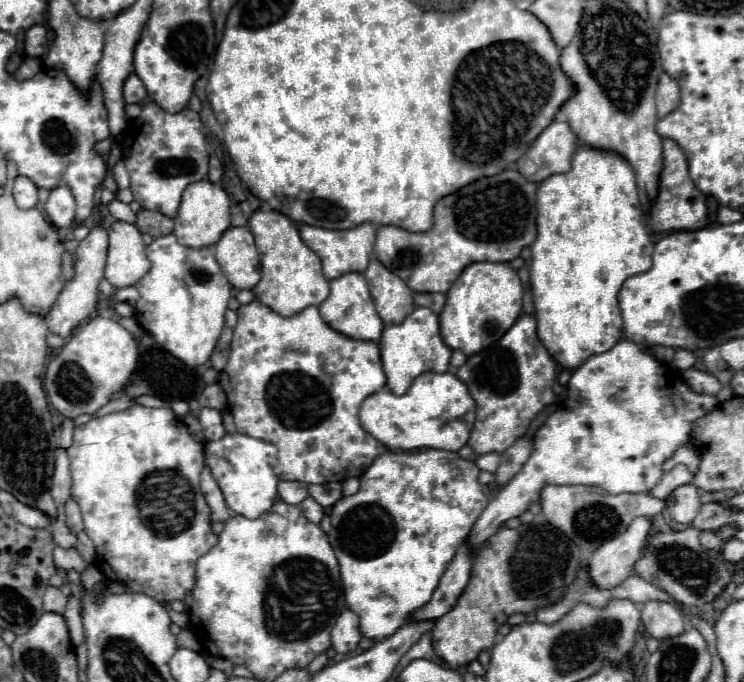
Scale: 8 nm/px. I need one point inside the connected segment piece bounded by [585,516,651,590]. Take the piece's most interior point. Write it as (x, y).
(610, 564)

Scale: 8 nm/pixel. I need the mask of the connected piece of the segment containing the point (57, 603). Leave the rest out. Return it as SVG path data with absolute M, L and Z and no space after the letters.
M49 586L49 588L45 590L45 598L43 598L43 610L63 614L65 604L67 604L67 596L65 596L65 594L63 594L59 588Z

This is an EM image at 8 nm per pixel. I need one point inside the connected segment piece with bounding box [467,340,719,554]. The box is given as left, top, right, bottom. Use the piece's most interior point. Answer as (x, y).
(622, 419)

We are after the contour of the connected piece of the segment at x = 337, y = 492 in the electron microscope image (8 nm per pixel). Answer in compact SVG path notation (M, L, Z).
M325 482L325 484L311 484L309 496L313 496L321 506L333 506L341 496L341 482Z

